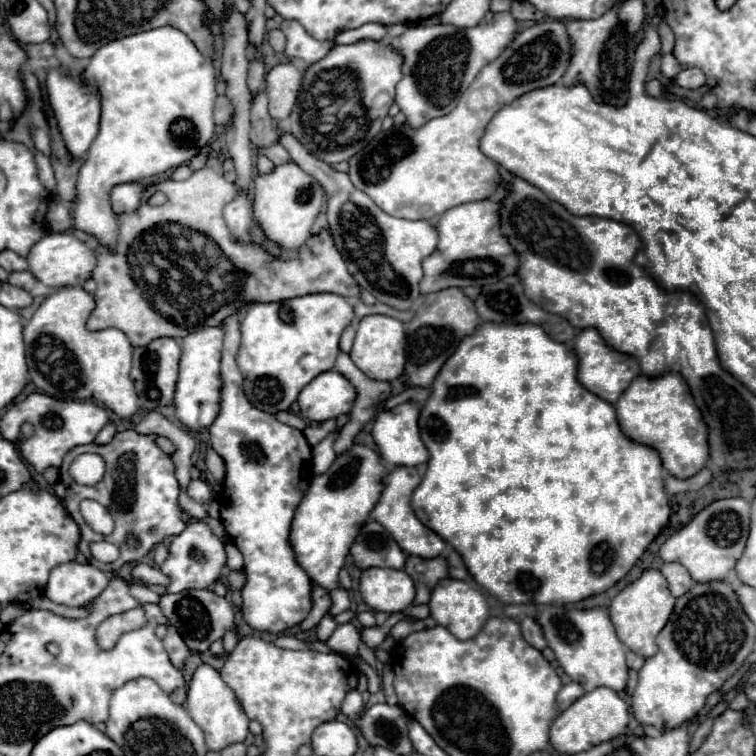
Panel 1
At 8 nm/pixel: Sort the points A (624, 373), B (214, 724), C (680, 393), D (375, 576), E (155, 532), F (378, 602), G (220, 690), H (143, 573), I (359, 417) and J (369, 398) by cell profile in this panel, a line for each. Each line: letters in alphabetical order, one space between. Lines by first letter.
A
B G
C
D F
E
H
I J

